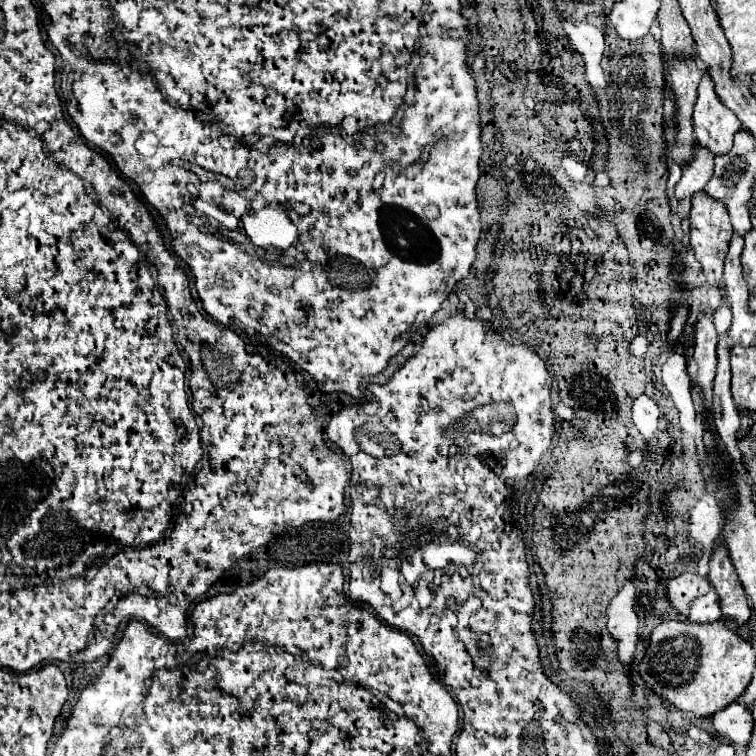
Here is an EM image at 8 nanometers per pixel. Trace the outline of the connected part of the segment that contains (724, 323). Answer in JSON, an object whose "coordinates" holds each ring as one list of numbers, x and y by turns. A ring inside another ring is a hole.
{"coordinates":[[722,296,720,308,714,312,714,326,716,326,718,336,724,336,730,330,730,320,732,320,732,314,730,314,730,308,728,308,726,298]]}

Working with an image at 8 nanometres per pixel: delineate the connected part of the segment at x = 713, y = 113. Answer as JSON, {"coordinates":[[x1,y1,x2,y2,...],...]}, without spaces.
{"coordinates":[[708,72,702,76,702,82,698,86,698,100,694,106,694,138,700,146,708,148,714,156,722,156,724,152,728,152,732,148,732,138,734,134,740,130,740,120,734,116,734,112,730,112,716,96,714,92,714,84,708,76]]}

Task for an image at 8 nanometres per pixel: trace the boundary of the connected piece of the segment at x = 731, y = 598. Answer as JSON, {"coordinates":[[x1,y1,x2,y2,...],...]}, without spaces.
{"coordinates":[[724,546,716,548,710,556,708,580,716,588,724,616,744,628,750,618,750,606,744,588,736,576,736,570,730,562,728,550]]}

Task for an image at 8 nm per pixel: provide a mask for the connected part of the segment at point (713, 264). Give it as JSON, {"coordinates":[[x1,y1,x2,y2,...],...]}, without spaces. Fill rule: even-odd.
{"coordinates":[[696,192,692,196,690,208,690,248,694,250,698,262,702,264,704,272,712,272,716,280,722,278,722,264,728,252,728,242,732,236,732,224,728,222,728,210,718,200,706,196,704,192]]}

